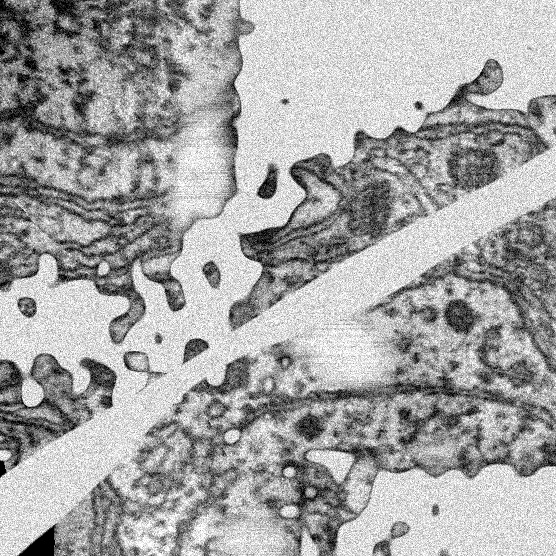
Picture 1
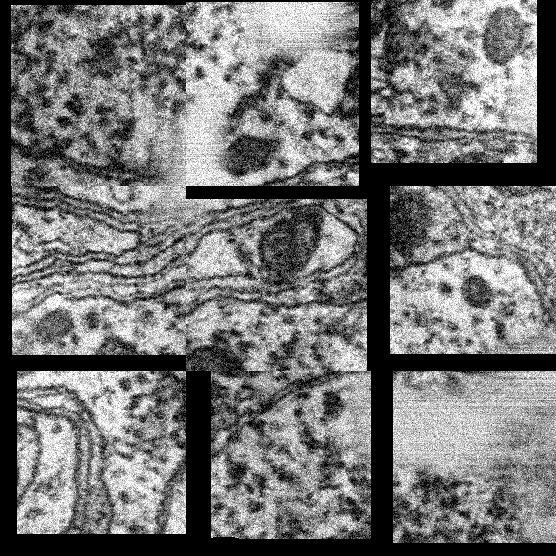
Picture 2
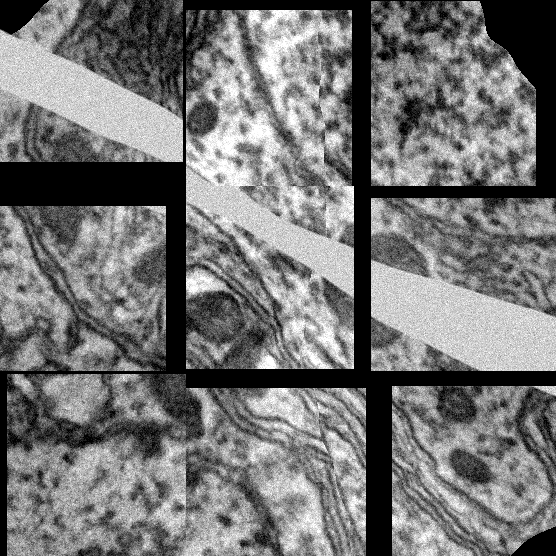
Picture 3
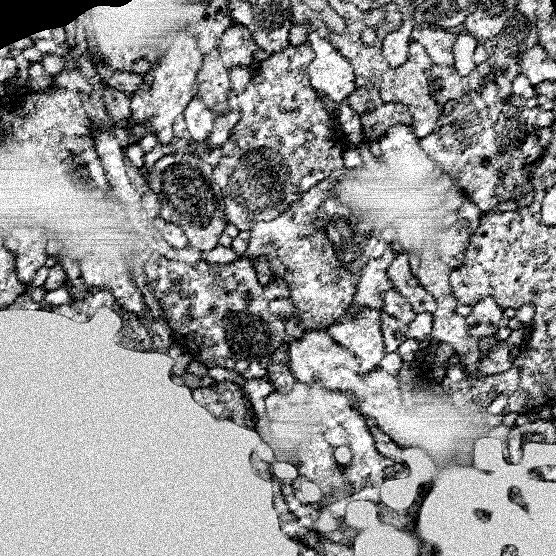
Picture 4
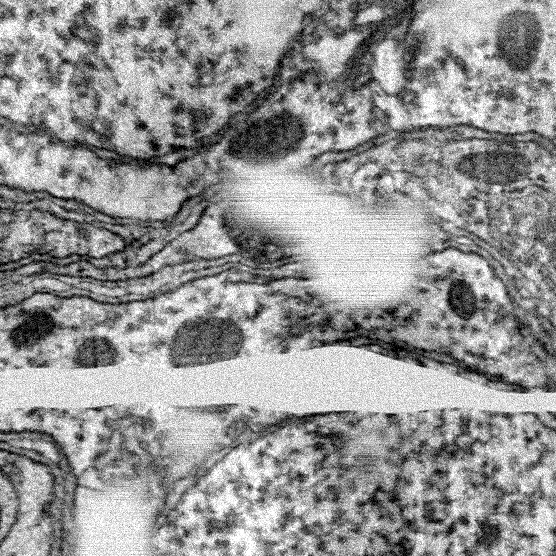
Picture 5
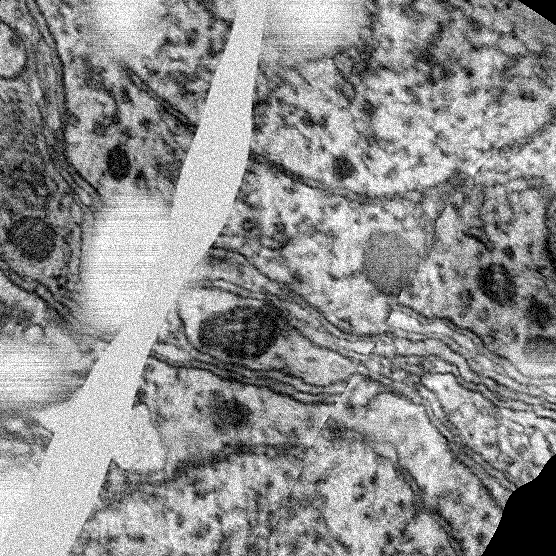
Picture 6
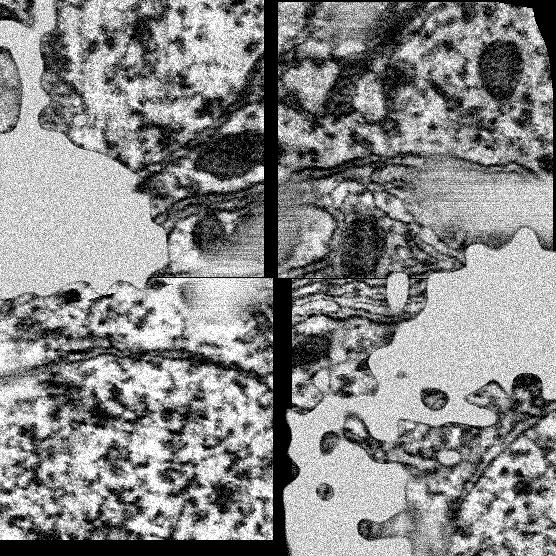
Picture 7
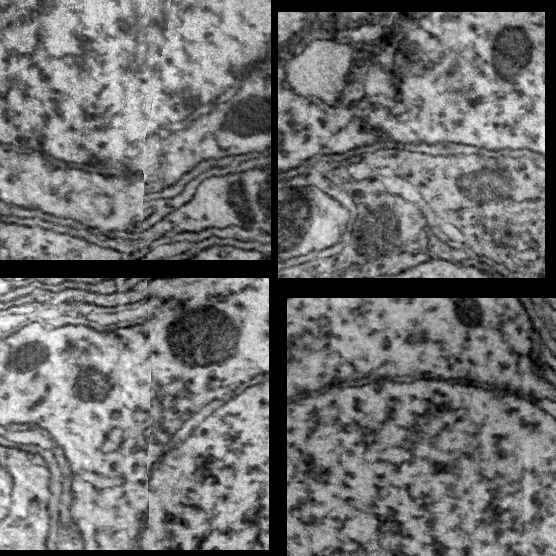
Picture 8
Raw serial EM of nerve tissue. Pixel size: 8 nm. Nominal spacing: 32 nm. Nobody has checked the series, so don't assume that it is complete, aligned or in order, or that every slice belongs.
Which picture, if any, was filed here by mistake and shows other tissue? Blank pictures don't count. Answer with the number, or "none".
4

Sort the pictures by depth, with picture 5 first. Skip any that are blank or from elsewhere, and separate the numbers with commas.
5, 7, 3, 8, 2, 1, 6

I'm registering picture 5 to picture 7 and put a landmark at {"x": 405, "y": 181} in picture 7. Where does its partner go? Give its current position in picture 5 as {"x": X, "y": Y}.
{"x": 424, "y": 157}

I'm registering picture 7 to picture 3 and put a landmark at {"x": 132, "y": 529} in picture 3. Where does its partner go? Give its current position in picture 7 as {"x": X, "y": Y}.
{"x": 155, "y": 57}

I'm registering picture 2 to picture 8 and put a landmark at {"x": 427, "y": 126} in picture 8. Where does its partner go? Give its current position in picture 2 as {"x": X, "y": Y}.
{"x": 418, "y": 110}

